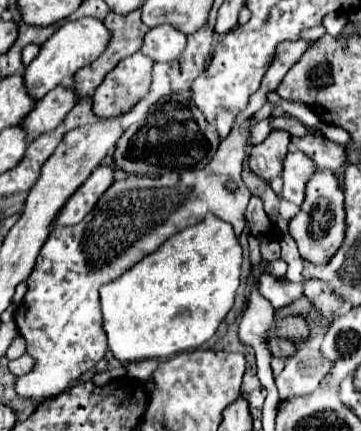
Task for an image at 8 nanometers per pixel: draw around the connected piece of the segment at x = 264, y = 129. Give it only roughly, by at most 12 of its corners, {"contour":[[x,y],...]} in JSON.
{"contour":[[273,117],[253,126],[247,148],[262,142],[272,131]]}

